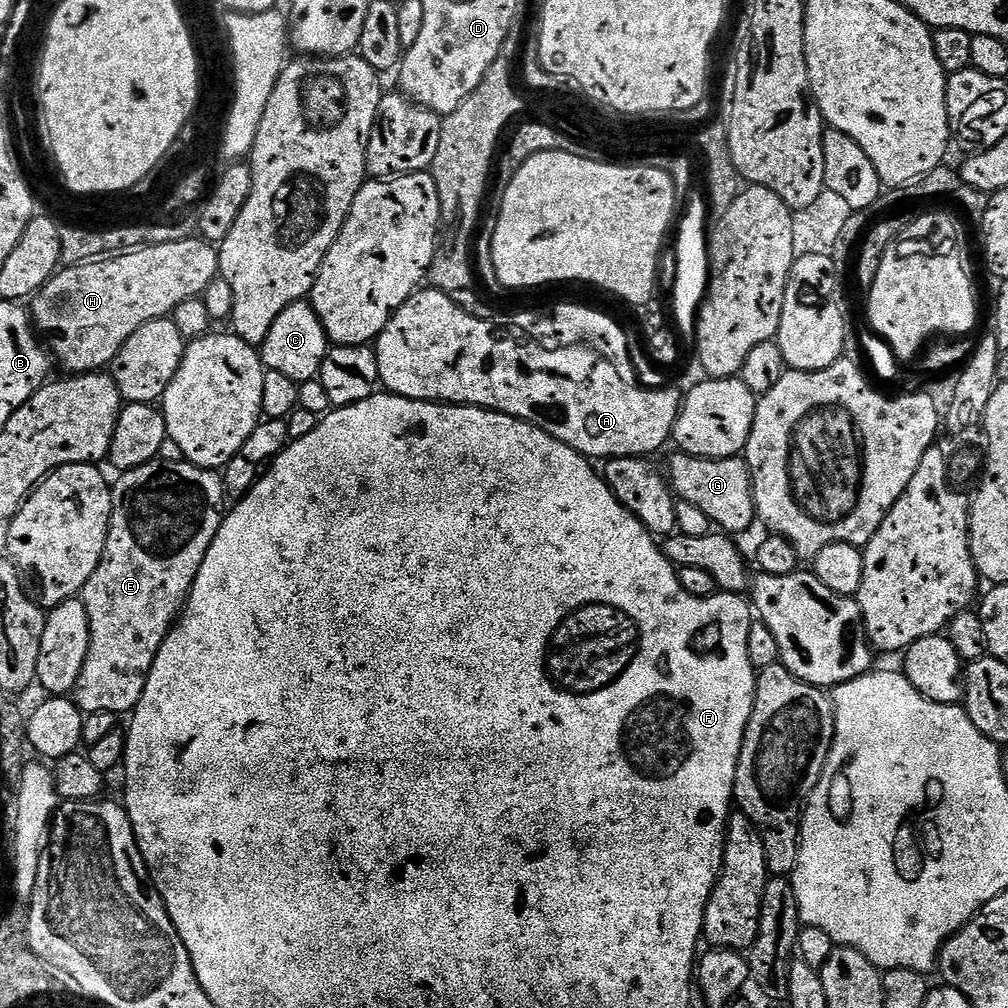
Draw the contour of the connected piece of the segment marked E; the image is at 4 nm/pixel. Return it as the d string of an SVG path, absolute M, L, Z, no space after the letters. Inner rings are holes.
M162 459L151 460L148 464L143 464L137 468L130 468L119 473L120 481L111 485L112 490L112 521L108 527L108 537L102 558L90 574L82 593L82 599L88 611L88 621L90 622L90 646L86 654L86 662L82 666L82 674L78 676L78 682L74 689L74 701L85 714L97 712L98 710L110 710L117 714L131 713L138 706L142 694L146 690L146 682L150 678L150 670L154 666L154 658L158 658L158 650L162 642L168 637L168 633L174 627L174 621L183 613L185 604L188 603L188 596L194 586L194 578L198 578L198 570L206 558L206 550L214 542L218 530L222 526L226 515L224 508L224 498L226 491L224 481L219 471L210 468L200 468L196 464L190 464L187 460L180 462L164 461Z

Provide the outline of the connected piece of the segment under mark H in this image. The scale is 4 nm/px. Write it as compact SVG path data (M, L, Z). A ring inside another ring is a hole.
M203 238L166 242L61 267L52 280L31 297L30 311L37 325L53 324L56 327L56 341L50 344L50 352L58 361L59 367L61 364L65 368L65 373L98 372L111 365L118 350L122 350L126 338L130 338L138 326L151 320L171 317L175 308L182 306L182 302L195 296L203 297L206 286L210 286L219 271L220 253L215 243Z

